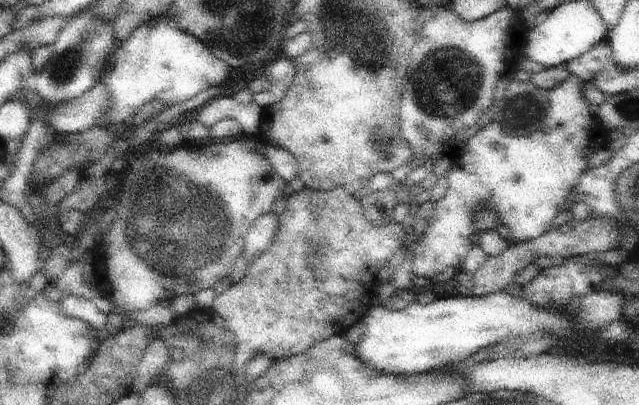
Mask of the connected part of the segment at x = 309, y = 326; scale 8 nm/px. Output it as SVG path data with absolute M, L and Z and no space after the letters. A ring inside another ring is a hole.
M343 186L339 188L333 188L331 192L317 192L317 190L311 190L311 188L301 188L299 192L287 192L287 208L285 212L279 216L279 228L277 228L277 234L275 234L275 240L271 242L269 250L259 256L259 260L255 260L247 270L245 270L245 276L239 284L231 284L225 292L221 294L215 294L213 298L213 306L209 308L209 314L215 322L219 324L225 324L225 328L229 328L237 340L235 348L235 388L243 386L245 384L245 372L247 372L247 366L249 362L253 360L253 356L257 354L267 354L273 362L275 360L285 360L285 358L291 358L291 356L297 356L297 354L303 354L307 352L309 348L313 348L315 344L335 336L335 334L345 334L349 328L353 328L357 322L361 322L365 318L365 312L367 308L371 306L371 298L375 294L373 286L375 286L375 280L377 280L377 274L381 268L385 268L389 264L389 260L393 258L393 254L397 250L401 250L405 246L405 230L399 222L389 222L381 228L375 228L367 222L365 214L363 214L363 206L359 204L359 200L355 200L351 196L351 192L347 192Z

